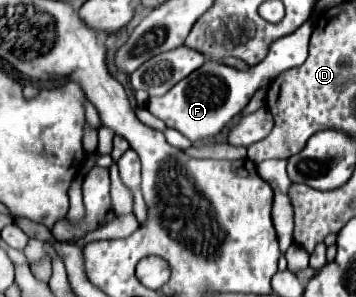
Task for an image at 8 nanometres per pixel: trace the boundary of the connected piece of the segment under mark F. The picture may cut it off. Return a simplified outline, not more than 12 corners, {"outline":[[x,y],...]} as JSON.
{"outline":[[313,25],[259,65],[207,61],[147,109],[191,141],[213,137],[263,86],[307,59]]}

